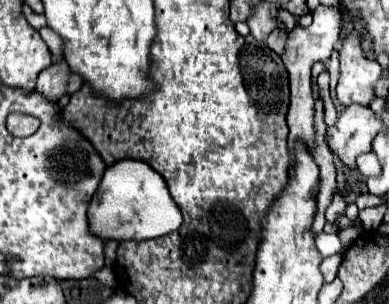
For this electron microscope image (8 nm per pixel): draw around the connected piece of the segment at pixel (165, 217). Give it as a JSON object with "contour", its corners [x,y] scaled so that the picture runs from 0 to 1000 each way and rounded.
{"contour":[[[316,523],[272,553],[270,576],[229,668],[224,727],[229,760],[239,760],[239,773],[265,793],[373,793],[455,760],[470,734],[470,714],[455,668],[429,628],[424,589],[404,563],[393,563],[373,530]]]}

